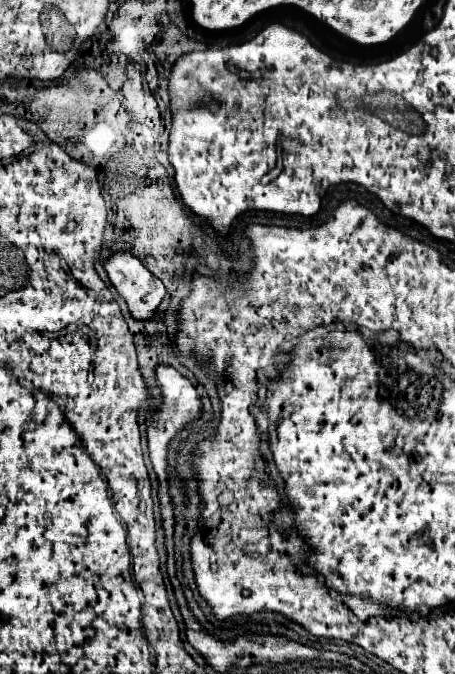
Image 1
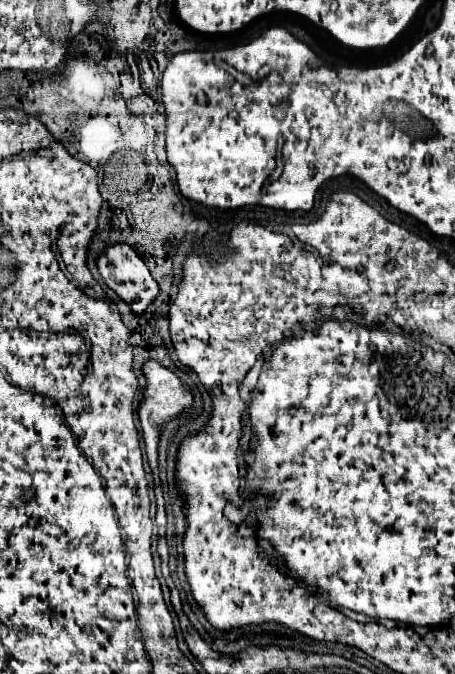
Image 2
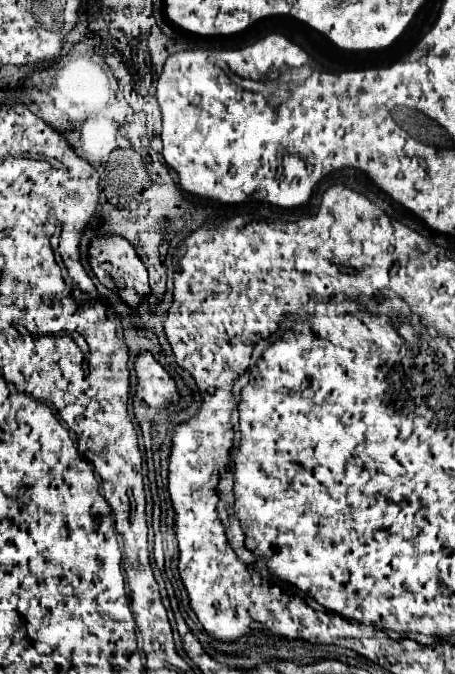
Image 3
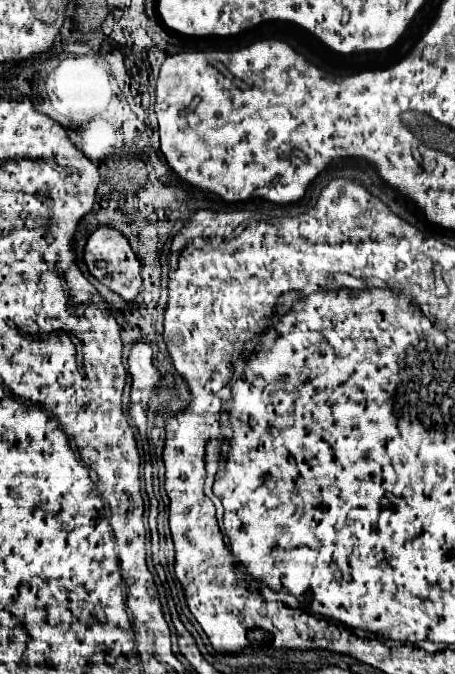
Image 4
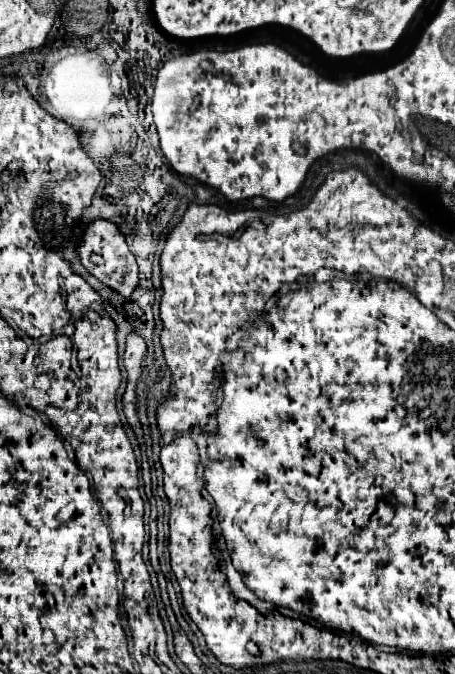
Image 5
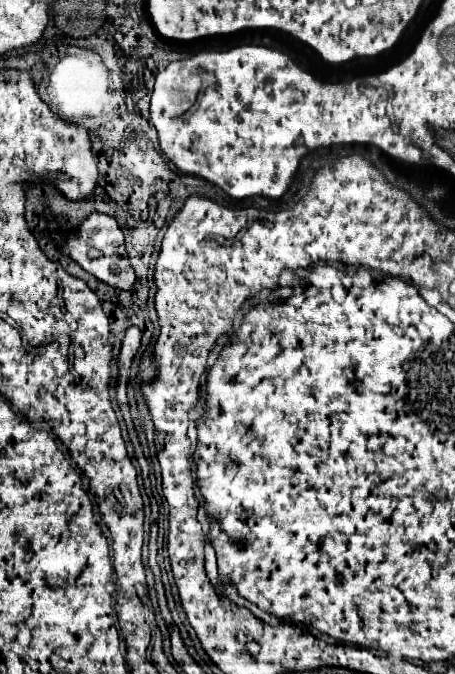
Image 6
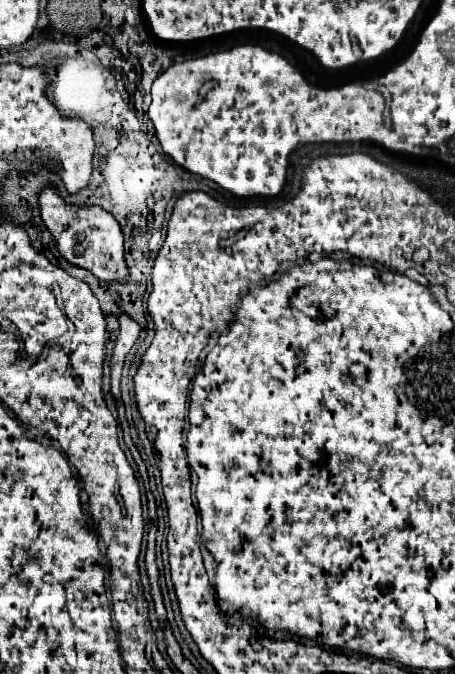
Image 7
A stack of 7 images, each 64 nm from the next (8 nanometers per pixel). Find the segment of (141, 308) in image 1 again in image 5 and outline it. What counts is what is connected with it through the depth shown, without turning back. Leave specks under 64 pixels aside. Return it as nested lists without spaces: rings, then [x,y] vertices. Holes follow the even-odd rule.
[[[94,220],[86,226],[82,242],[76,246],[76,252],[80,256],[82,266],[96,276],[102,284],[110,286],[112,290],[120,292],[122,296],[130,296],[134,288],[138,286],[138,266],[134,256],[130,254],[124,234],[118,230],[118,226],[110,220]]]

